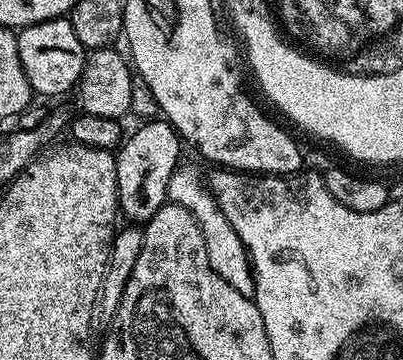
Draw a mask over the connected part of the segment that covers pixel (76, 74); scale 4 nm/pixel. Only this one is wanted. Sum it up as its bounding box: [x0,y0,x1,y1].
[16,17,86,96]

